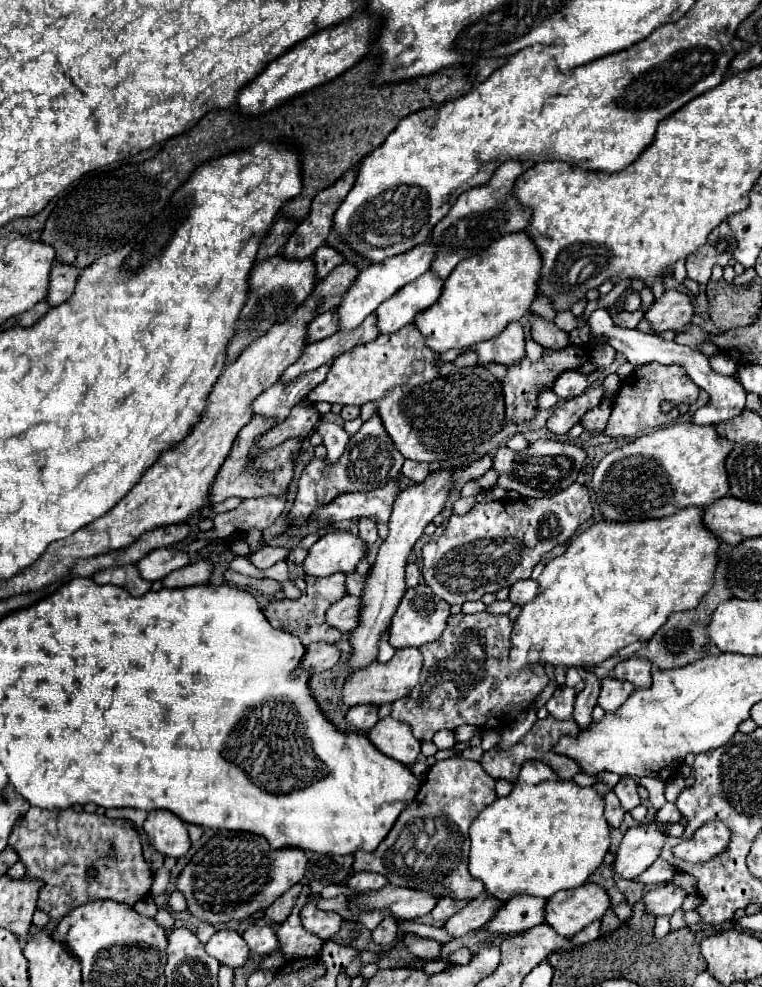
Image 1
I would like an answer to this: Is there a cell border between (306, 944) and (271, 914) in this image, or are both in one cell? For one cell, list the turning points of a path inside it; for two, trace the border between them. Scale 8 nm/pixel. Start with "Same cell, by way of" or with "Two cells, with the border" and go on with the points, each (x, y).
Two cells, with the border (279, 923), (285, 922), (290, 917), (290, 914), (292, 913), (292, 910), (295, 908), (296, 902), (298, 901), (300, 894), (302, 893), (303, 885)

